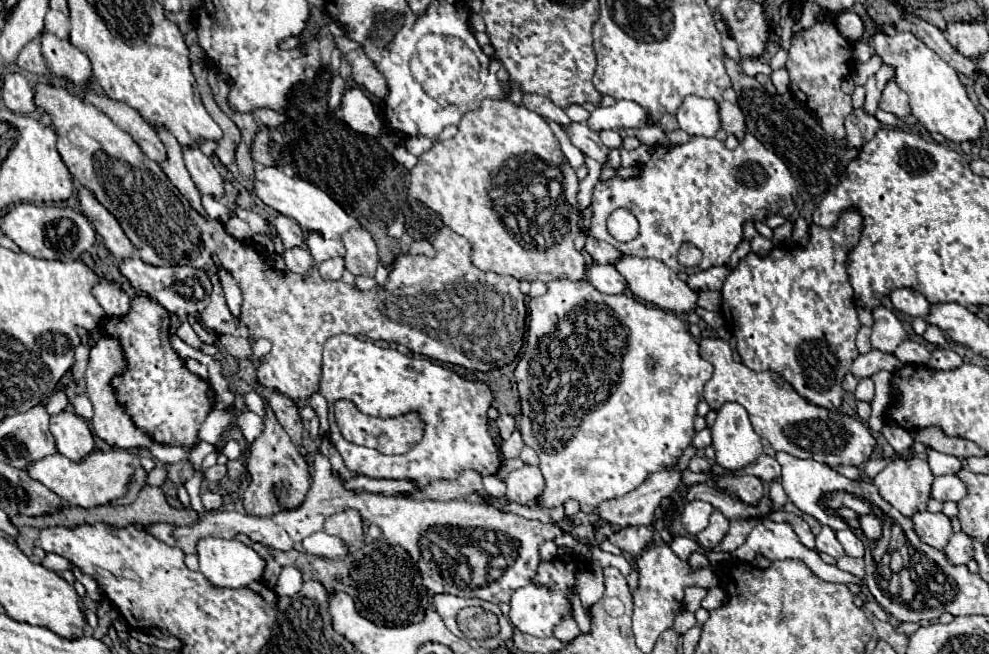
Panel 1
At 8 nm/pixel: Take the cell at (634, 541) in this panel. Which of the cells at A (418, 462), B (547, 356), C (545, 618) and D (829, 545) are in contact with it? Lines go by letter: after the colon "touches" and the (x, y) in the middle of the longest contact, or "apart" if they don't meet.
A: apart
B: apart
C: apart
D: apart

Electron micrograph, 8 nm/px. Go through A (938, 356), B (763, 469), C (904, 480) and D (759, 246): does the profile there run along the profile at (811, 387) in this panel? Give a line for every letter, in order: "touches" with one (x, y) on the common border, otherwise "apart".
A: apart
B: apart
C: apart
D: touches (761, 255)

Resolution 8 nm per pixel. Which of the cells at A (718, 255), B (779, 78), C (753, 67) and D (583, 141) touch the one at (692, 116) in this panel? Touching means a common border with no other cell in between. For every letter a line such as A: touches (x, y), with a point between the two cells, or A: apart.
A: touches (703, 135)
B: apart
C: apart
D: apart

